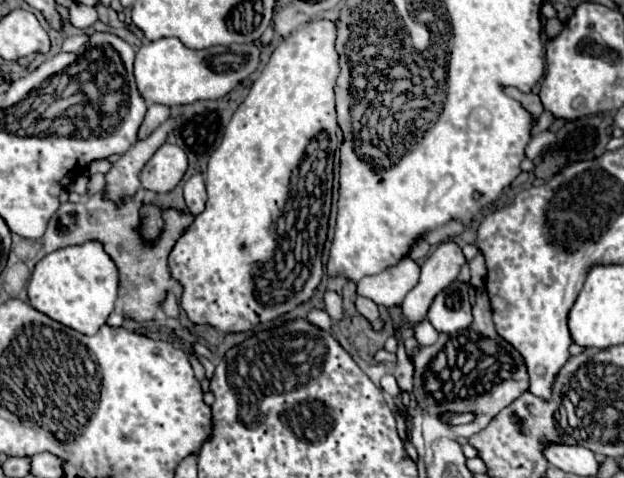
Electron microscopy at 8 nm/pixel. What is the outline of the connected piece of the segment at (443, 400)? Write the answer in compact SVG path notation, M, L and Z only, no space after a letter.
M483 289L477 291L475 305L477 315L469 327L449 335L441 333L435 345L423 347L417 357L413 357L413 395L425 413L439 419L445 415L445 411L471 411L477 415L473 423L447 425L457 437L471 437L473 433L481 431L503 407L529 389L523 357L501 335L497 335L489 311L489 297Z

